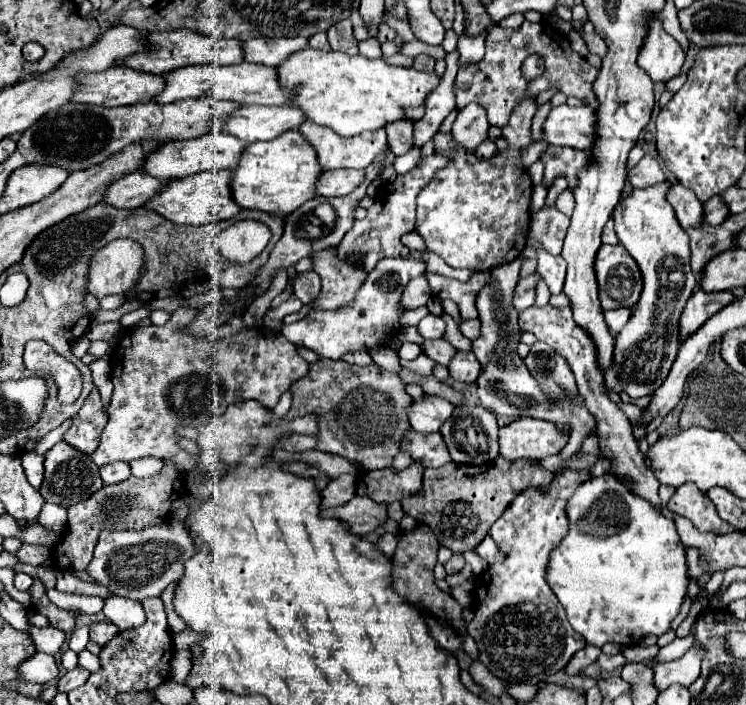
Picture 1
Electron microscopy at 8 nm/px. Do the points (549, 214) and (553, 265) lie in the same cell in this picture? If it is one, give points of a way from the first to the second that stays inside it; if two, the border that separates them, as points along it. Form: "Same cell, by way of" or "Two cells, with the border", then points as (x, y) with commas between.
Two cells, with the border (529, 236), (538, 240), (543, 245), (543, 248), (548, 250), (548, 253), (561, 255)

